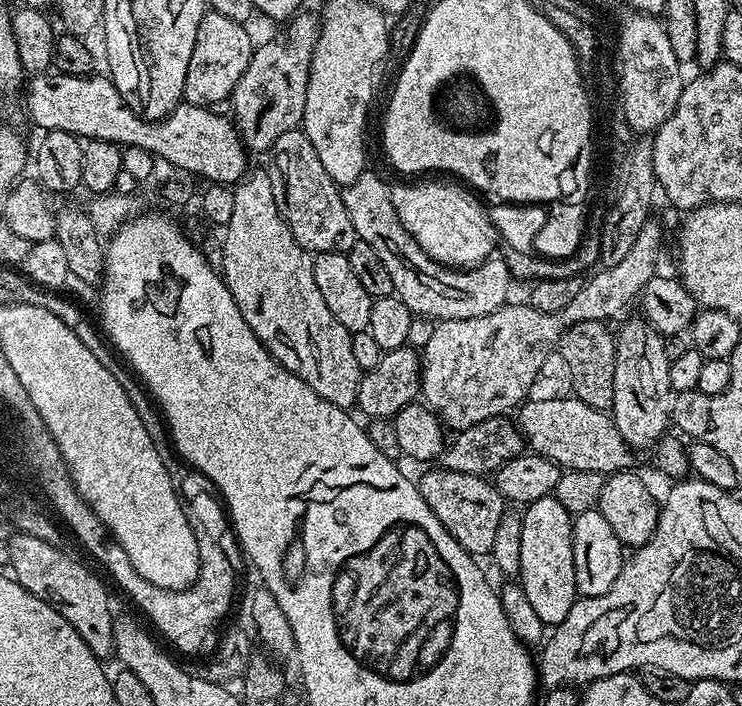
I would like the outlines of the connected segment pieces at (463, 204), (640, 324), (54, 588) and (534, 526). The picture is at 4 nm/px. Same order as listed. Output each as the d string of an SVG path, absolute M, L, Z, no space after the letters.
M400 184L391 187L391 201L403 229L431 260L448 267L467 270L476 268L486 256L493 255L500 237L491 224L487 211L477 203L479 197L457 184Z
M628 320L616 336L614 402L610 415L622 438L633 450L651 449L669 431L672 419L673 390L668 369L670 357L664 349L665 337L648 325L647 320Z
M16 532L13 537L8 540L11 575L23 588L30 590L30 594L54 606L54 610L58 610L58 614L62 614L62 618L66 618L66 622L70 622L70 626L78 630L82 642L90 646L95 656L111 657L114 652L114 615L108 609L108 592L104 589L103 582L86 565L79 564L72 556L67 556L63 547L42 542L42 538L34 538L25 532Z
M554 495L527 505L522 512L522 554L520 555L518 583L526 590L526 599L530 601L530 606L534 606L538 618L542 618L542 622L546 626L560 624L562 618L566 618L566 614L570 614L570 606L574 606L574 602L578 598L576 579L574 578L573 519L574 516L563 508L561 502L558 502Z

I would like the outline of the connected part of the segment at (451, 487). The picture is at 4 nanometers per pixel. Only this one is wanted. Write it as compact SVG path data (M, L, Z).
M432 466L429 472L418 476L418 487L426 506L446 526L446 530L473 558L487 557L494 546L498 522L506 511L504 495L491 479L474 474L459 473L441 466Z

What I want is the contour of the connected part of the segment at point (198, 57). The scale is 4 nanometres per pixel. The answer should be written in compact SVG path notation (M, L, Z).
M205 11L202 22L198 26L198 38L194 42L194 54L190 54L190 66L186 70L184 83L184 100L190 104L216 106L219 100L227 101L232 91L246 74L246 66L250 66L250 58L254 51L254 43L239 20L226 18L226 14Z

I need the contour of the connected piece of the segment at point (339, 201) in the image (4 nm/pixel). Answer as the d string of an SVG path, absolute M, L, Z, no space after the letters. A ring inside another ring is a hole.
M303 127L286 130L286 134L282 134L282 138L278 138L278 142L274 142L274 146L270 149L271 156L272 164L276 167L277 173L275 172L275 175L278 180L278 175L280 175L280 180L284 183L284 192L282 188L282 215L284 221L290 226L290 234L294 234L296 241L309 254L333 251L339 245L336 243L343 238L344 231L346 233L349 231L348 211L344 205L341 189L332 181L330 174L326 174L326 169L323 168L310 138L306 138Z

